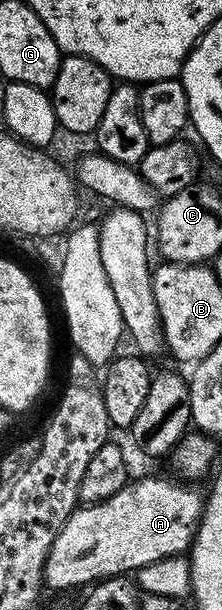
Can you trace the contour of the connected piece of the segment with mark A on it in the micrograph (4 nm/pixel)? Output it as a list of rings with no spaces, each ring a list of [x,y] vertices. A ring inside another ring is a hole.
[[[146,476],[143,480],[127,483],[112,498],[101,500],[99,504],[87,504],[74,509],[68,522],[56,534],[52,550],[46,559],[44,584],[50,588],[78,588],[81,584],[93,585],[99,580],[118,578],[123,574],[137,573],[169,556],[183,555],[194,543],[194,534],[198,530],[198,521],[202,518],[204,507],[203,493],[198,493],[189,483],[177,479],[165,480],[162,476]]]

